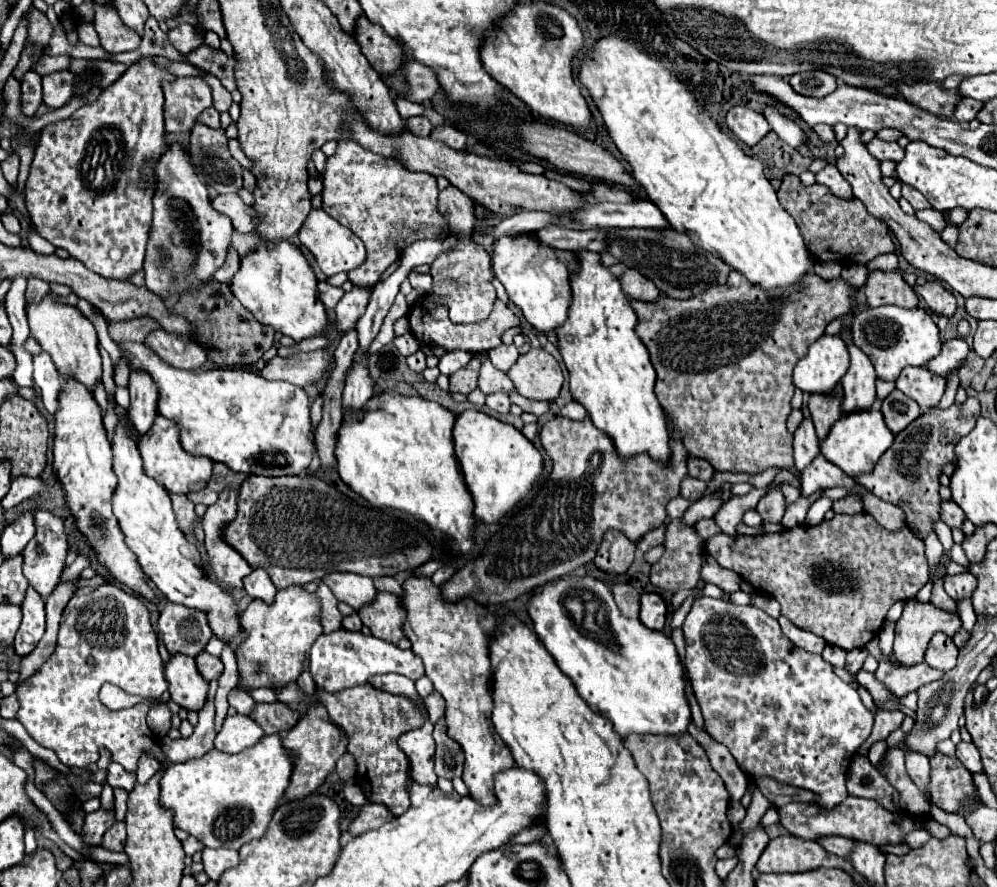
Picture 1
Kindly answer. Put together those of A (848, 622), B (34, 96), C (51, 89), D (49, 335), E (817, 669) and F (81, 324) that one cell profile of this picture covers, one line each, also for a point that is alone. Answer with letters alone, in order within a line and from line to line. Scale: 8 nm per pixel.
A
B
C
D F
E

